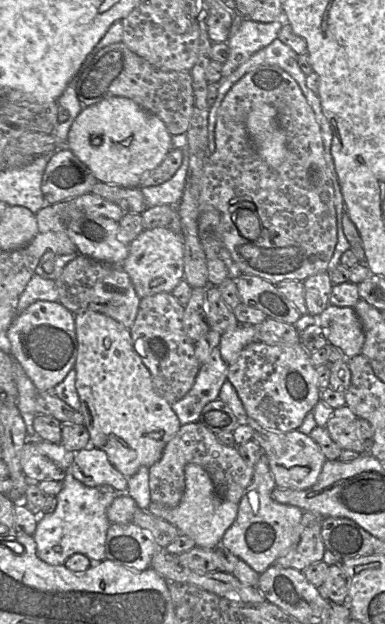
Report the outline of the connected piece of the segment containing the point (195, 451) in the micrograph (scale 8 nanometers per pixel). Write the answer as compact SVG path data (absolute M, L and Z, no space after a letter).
M220 398L206 404L198 422L181 425L176 435L165 446L161 458L149 468L151 502L167 508L176 507L185 491L184 468L187 464L194 463L208 473L220 498L238 504L252 481L254 466L245 462L237 446L225 445L216 436L222 431L232 432L237 425L238 418Z

